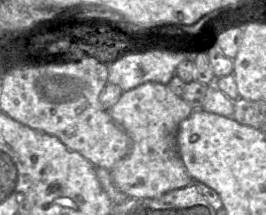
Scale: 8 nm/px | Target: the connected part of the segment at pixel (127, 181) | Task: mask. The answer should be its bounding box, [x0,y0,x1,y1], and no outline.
[109,82,194,198]

